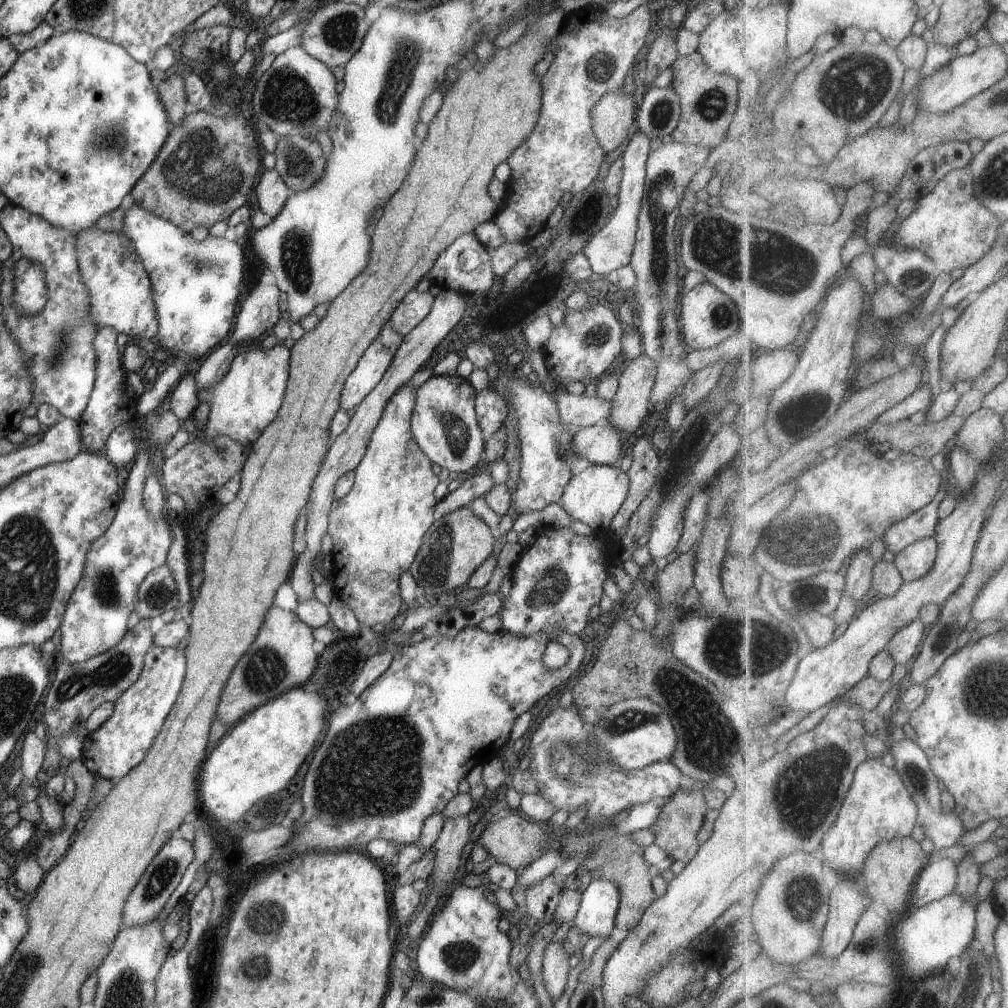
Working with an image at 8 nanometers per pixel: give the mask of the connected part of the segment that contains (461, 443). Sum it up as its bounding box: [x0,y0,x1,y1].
[411,374,486,474]

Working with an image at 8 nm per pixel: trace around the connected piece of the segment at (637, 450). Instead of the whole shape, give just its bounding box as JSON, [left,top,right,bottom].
[609,438,660,537]

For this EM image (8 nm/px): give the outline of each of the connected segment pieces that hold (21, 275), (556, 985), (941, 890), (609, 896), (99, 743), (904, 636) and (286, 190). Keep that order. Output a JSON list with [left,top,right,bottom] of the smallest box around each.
[[13,258,47,316],[543,940,571,1000],[913,859,959,909],[570,878,621,938],[81,645,187,783],[888,620,926,665],[256,168,292,218]]

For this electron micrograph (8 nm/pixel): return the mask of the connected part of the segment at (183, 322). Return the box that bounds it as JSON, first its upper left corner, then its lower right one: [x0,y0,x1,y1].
[122,204,246,415]

